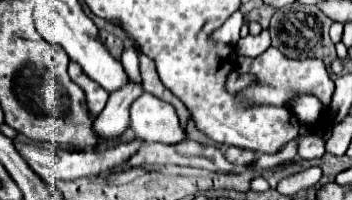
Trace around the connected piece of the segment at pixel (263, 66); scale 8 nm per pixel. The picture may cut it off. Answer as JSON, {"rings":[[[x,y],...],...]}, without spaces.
{"rings":[[[268,48],[262,56],[258,58],[242,58],[238,56],[240,62],[240,74],[252,72],[258,78],[258,86],[246,88],[242,92],[238,92],[238,98],[244,102],[260,102],[260,104],[274,104],[274,106],[286,106],[288,98],[294,96],[296,92],[308,92],[320,98],[320,102],[324,106],[330,106],[330,98],[334,92],[334,82],[324,66],[322,60],[316,58],[308,58],[308,60],[290,60],[286,56],[282,56],[280,50],[276,48]]]}

